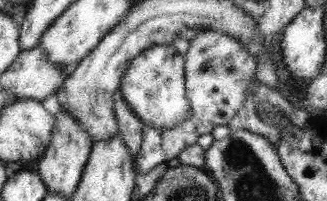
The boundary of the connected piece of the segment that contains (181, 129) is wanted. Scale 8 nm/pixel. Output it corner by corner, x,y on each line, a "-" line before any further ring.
203,28
188,41
188,45
184,54
184,90
191,115
169,127
142,124
142,141
135,156
135,168
141,176
153,168
163,167
183,148
195,144
201,134
209,133
215,126
226,126
237,109
241,109
245,88
255,80
255,58
237,38

